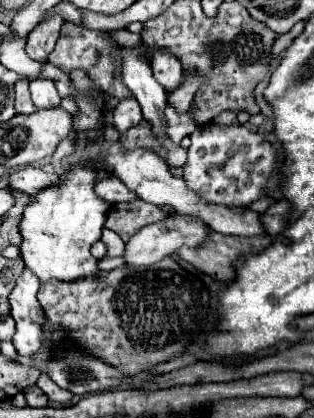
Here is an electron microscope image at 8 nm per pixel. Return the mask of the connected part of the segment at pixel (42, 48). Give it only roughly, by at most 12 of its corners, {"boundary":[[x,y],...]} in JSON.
{"boundary":[[50,18],[28,34],[26,54],[46,62],[64,20]]}

